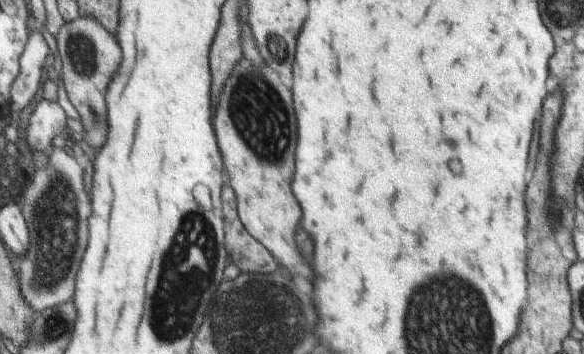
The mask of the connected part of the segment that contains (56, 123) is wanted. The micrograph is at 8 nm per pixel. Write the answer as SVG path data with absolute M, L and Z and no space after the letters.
M43 98L29 118L26 138L27 145L34 151L50 151L56 135L64 134L68 117L57 101Z

